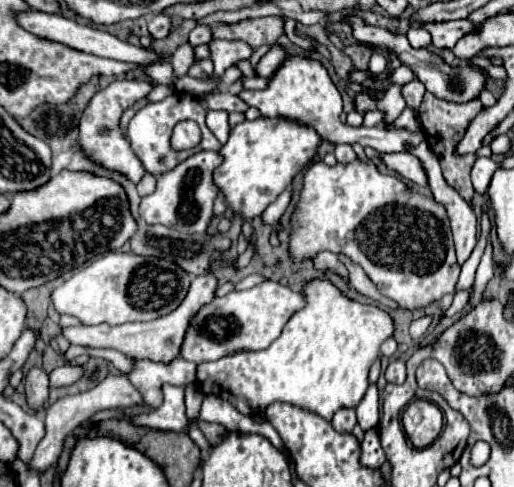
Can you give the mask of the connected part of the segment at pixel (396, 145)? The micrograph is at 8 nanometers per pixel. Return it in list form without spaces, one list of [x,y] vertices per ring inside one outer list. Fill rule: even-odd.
[[[289,57],[271,77],[271,83],[267,89],[263,91],[249,91],[243,89],[239,93],[239,97],[251,105],[257,107],[261,111],[263,117],[285,117],[291,119],[299,125],[311,127],[317,131],[317,135],[321,137],[321,141],[327,141],[331,145],[339,145],[339,143],[359,143],[363,147],[373,147],[379,153],[399,153],[399,151],[409,151],[413,145],[419,145],[421,141],[425,141],[425,133],[419,131],[409,131],[409,129],[381,129],[381,127],[349,127],[341,121],[341,111],[343,111],[343,103],[341,103],[341,95],[337,91],[337,87],[333,85],[329,73],[325,71],[325,67],[311,59],[311,57]]]

